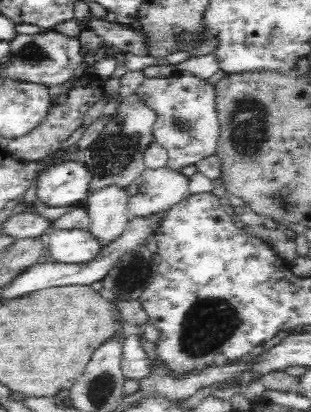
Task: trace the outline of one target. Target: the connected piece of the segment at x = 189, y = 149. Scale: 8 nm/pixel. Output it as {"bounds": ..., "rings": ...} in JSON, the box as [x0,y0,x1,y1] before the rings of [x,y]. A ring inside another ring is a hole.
{"bounds":[142,69,222,174],"rings":[[[173,69],[164,76],[145,77],[142,87],[148,105],[158,115],[154,124],[154,137],[167,150],[167,170],[180,174],[182,168],[196,165],[218,152],[217,142],[222,134],[222,125],[218,121],[218,93],[209,78],[200,78],[187,70]]]}

